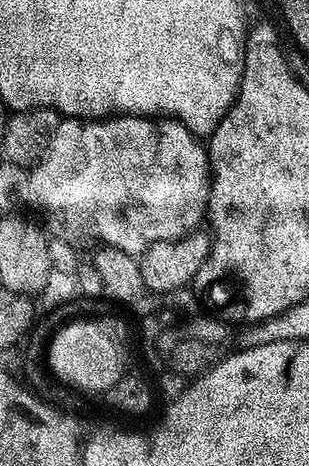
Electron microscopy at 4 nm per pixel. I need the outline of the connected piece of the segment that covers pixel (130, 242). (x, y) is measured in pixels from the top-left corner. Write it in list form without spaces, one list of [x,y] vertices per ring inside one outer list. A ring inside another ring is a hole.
[[[127,114],[111,118],[61,119],[48,151],[35,168],[34,207],[45,208],[48,212],[65,212],[78,223],[85,224],[100,242],[133,254],[142,254],[152,244],[163,240],[182,240],[195,233],[199,229],[196,227],[205,223],[214,177],[207,147],[187,125],[176,118],[157,122],[147,116]]]

